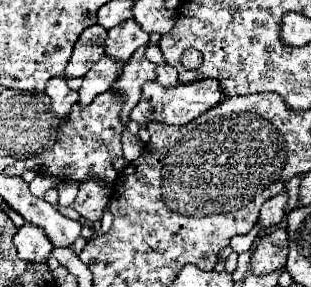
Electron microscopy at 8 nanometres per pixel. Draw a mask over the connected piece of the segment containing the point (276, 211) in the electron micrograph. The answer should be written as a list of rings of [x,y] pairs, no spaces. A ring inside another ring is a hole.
[[[281,191],[277,197],[269,199],[263,207],[261,207],[261,213],[259,213],[259,223],[261,227],[271,227],[271,225],[277,225],[283,221],[283,215],[285,215],[285,207],[287,207],[287,191]]]

